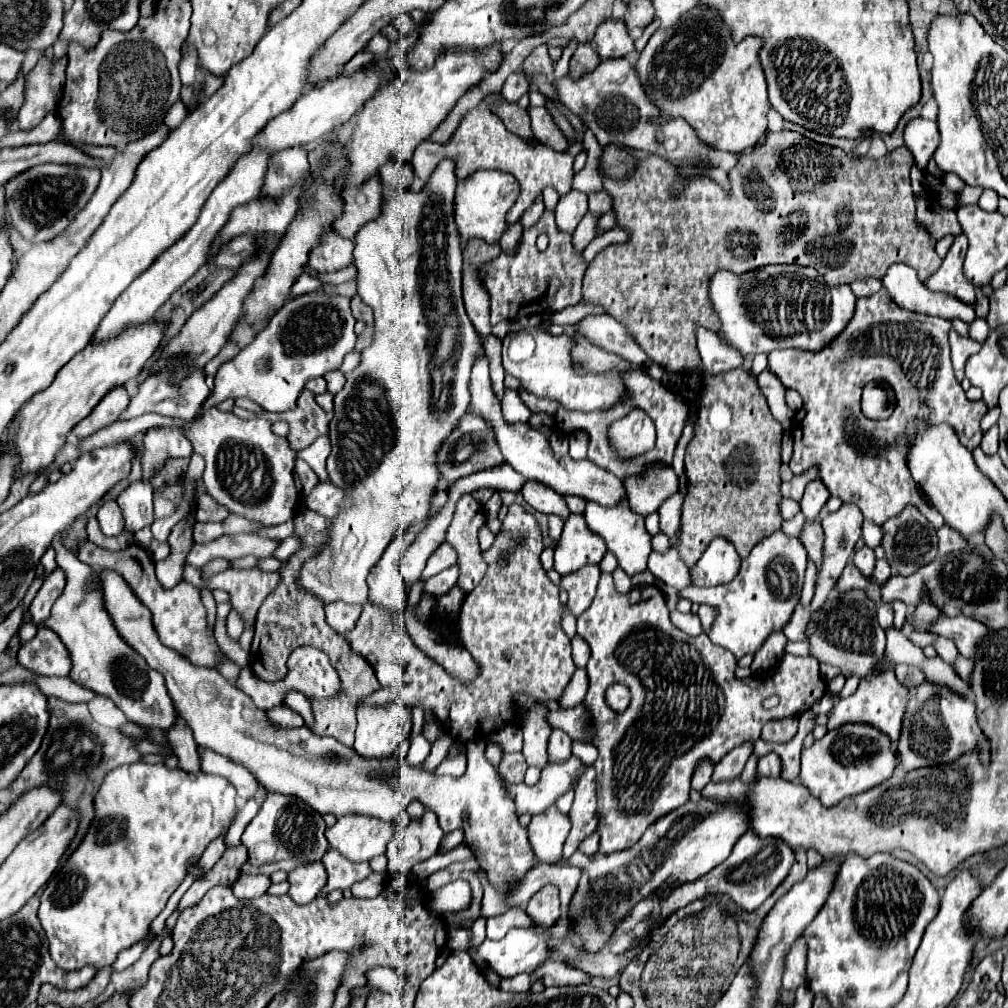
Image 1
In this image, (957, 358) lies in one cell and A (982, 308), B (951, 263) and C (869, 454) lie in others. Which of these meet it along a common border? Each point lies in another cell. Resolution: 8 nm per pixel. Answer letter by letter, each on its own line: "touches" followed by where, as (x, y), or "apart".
A: apart
B: apart
C: touches (951, 359)

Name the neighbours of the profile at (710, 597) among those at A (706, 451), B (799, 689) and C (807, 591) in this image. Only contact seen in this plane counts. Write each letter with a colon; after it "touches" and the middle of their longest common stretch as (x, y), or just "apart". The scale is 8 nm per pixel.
A: touches (759, 541)
B: touches (721, 646)
C: touches (803, 581)

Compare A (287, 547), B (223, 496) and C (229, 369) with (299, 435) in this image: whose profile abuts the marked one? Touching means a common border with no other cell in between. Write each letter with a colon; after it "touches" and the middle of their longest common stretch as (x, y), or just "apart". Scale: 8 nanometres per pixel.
A: apart
B: touches (251, 418)
C: touches (287, 409)

